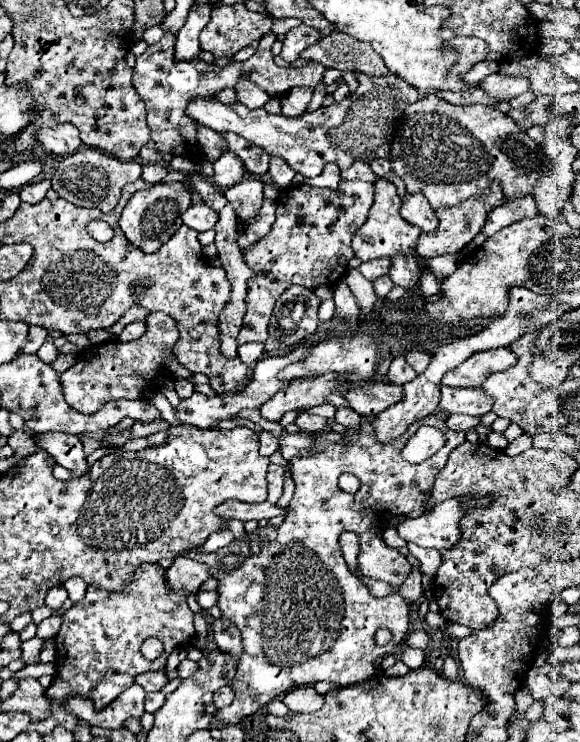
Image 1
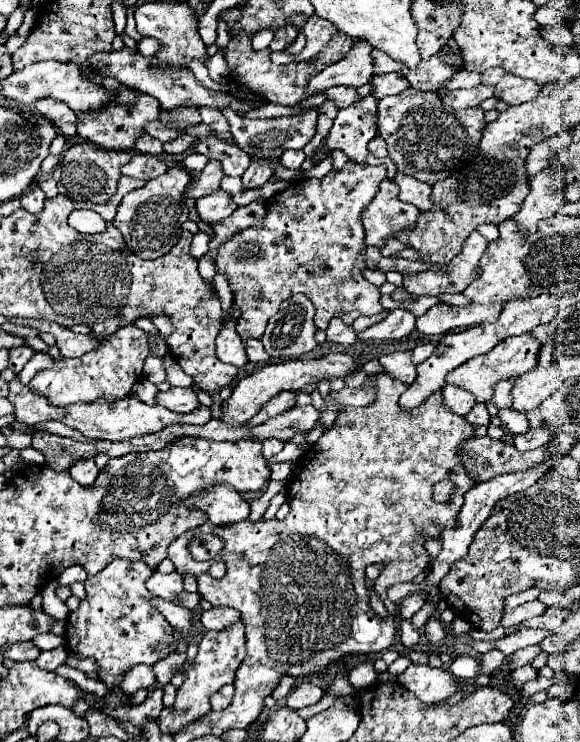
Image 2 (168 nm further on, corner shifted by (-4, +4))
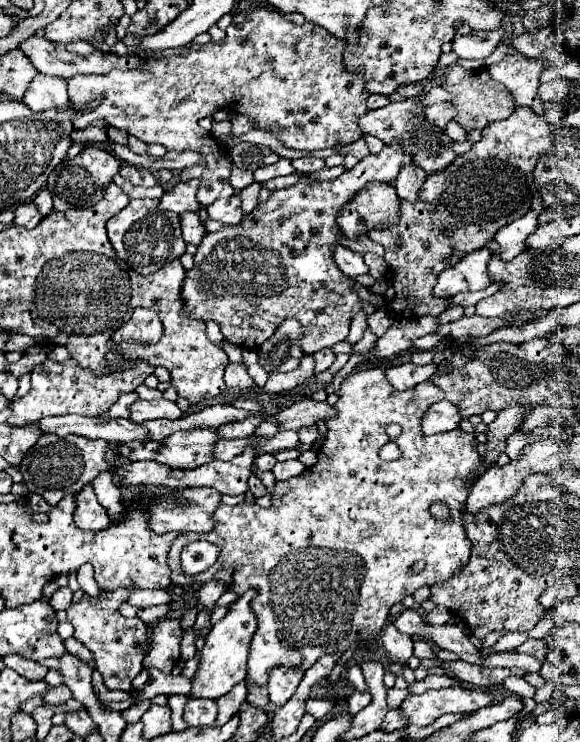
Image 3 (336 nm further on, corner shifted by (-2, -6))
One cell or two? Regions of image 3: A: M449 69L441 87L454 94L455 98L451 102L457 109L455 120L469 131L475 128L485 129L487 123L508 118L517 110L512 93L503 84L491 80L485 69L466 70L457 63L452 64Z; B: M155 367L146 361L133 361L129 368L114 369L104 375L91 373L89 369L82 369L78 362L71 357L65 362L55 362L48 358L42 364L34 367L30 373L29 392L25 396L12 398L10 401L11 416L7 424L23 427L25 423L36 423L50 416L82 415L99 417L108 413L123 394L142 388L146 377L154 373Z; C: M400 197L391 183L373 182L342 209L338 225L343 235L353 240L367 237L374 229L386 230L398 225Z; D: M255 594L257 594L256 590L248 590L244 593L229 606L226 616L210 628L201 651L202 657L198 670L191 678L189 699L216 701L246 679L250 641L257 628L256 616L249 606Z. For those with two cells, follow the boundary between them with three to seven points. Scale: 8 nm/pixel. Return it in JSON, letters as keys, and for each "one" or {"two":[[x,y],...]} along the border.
{"A":"one","B":"one","C":"one","D":"one"}

